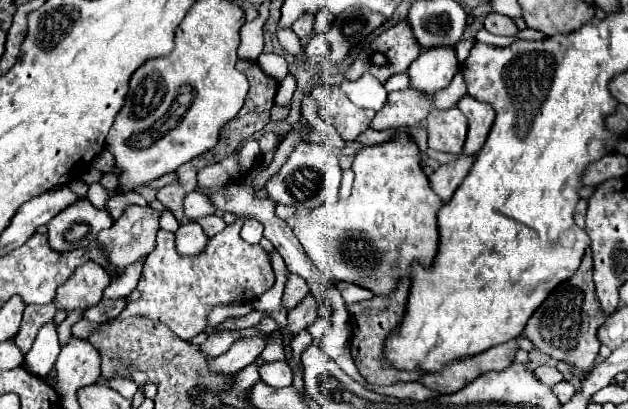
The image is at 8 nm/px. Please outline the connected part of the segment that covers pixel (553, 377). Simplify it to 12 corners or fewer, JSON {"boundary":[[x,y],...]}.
{"boundary":[[548,365],[534,371],[544,385],[552,387],[564,379],[556,367]]}

